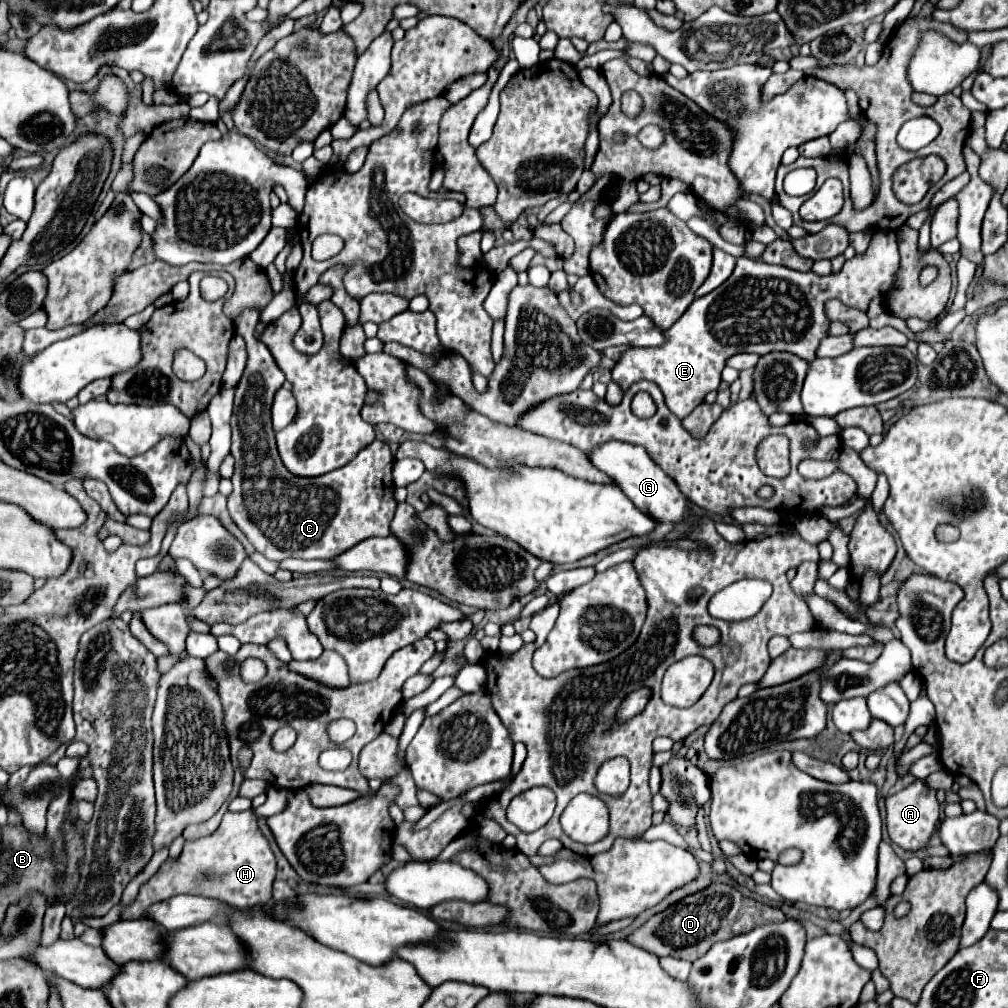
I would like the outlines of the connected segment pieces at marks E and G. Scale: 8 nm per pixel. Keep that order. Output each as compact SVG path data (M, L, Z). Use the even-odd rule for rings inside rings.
M894 231L872 233L870 247L864 255L856 255L854 259L844 263L840 273L826 275L826 277L814 275L812 271L800 273L788 267L768 265L764 261L736 259L734 273L708 295L694 299L692 307L680 317L680 323L664 331L666 341L660 347L630 347L628 351L624 351L612 369L612 379L622 389L628 389L632 383L642 379L654 381L662 389L664 403L668 405L668 409L678 419L684 419L696 405L702 403L706 393L718 389L724 363L728 357L736 353L766 355L770 351L790 351L794 355L800 355L806 361L814 361L816 347L820 345L820 339L828 337L828 327L830 327L830 319L824 313L824 303L828 299L840 299L848 307L866 311L868 303L874 297L884 295L884 291L894 283L898 265L900 265L900 255L898 255L898 243L896 243Z
M606 441L600 447L594 447L588 451L588 459L598 471L606 473L616 487L628 495L628 499L640 509L654 519L662 523L682 523L688 517L688 499L680 493L676 483L648 457L644 447L630 445L624 441Z

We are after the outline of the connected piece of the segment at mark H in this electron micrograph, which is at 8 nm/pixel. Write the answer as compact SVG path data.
M250 809L242 813L228 811L212 835L186 841L180 857L166 859L150 881L140 887L138 897L120 911L120 917L140 919L152 903L166 901L174 895L202 895L236 909L248 909L272 897L274 877L276 859L266 837L258 829L258 817Z

